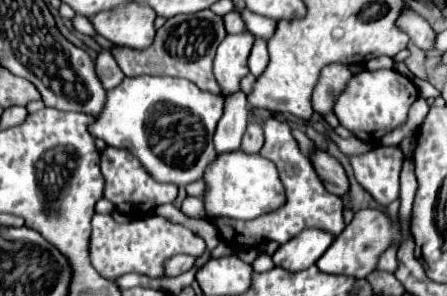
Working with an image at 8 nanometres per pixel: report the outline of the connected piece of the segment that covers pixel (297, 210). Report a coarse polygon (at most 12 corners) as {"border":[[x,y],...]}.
{"border":[[265,119],[259,155],[277,165],[287,203],[251,221],[215,219],[235,251],[287,243],[307,227],[345,229],[289,123]]}

